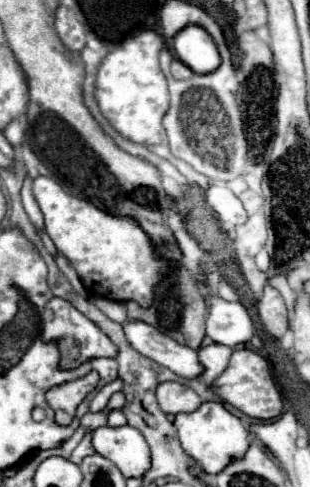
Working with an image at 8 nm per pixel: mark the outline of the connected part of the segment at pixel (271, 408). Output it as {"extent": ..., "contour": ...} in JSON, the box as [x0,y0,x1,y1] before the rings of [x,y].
{"extent":[213,349,283,419],"contour":[[[241,349],[231,355],[229,367],[213,381],[213,391],[253,419],[275,419],[283,411],[281,393],[272,376],[270,363],[251,349]]]}

